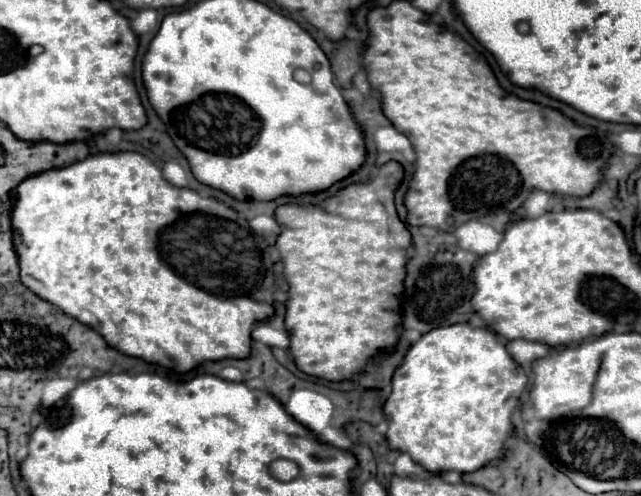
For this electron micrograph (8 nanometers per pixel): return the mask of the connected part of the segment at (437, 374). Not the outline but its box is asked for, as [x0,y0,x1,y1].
[384,323,528,473]

